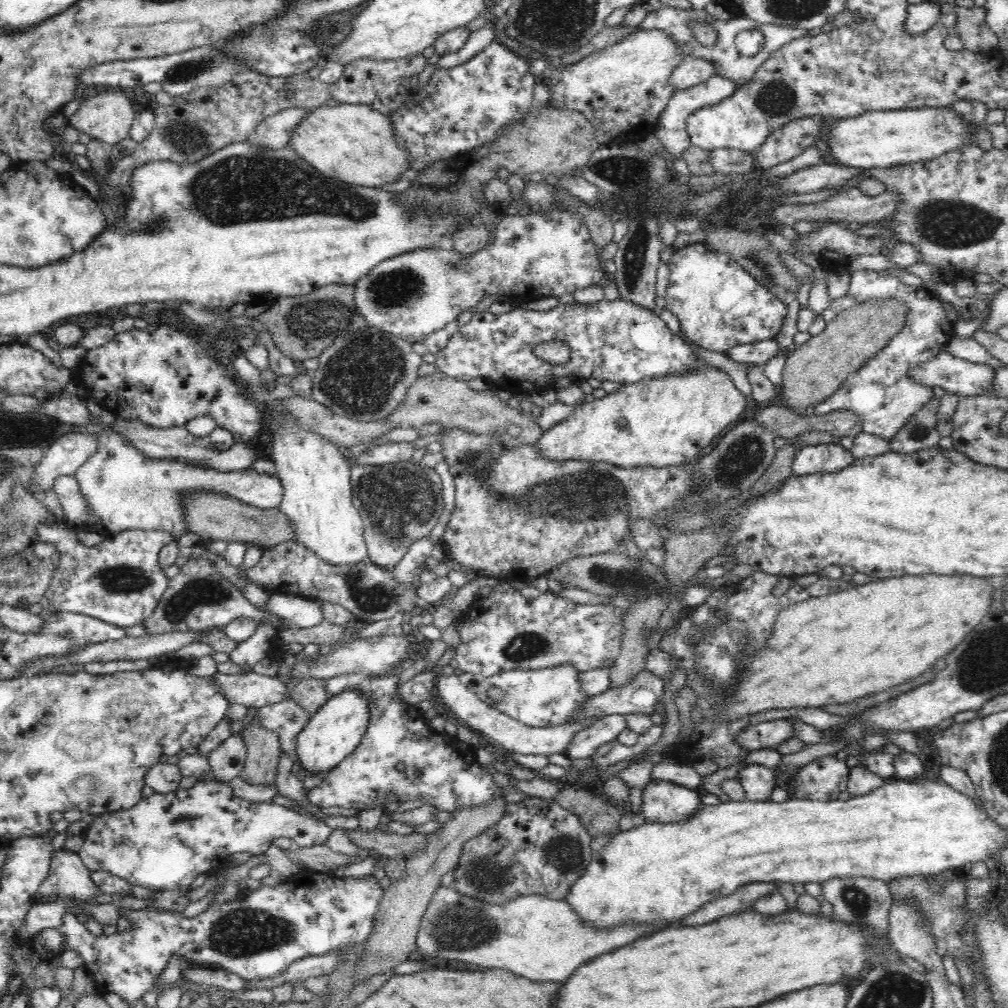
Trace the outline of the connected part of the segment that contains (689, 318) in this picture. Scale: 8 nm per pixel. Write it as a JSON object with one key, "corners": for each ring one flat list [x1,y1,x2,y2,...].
{"corners":[[690,244,675,251,667,265,670,276,665,292,665,308,680,321,682,337,694,346,724,354,734,346,774,339,780,333,784,319,788,316,786,304,778,293,758,283,754,276,728,254,712,250,706,244]]}

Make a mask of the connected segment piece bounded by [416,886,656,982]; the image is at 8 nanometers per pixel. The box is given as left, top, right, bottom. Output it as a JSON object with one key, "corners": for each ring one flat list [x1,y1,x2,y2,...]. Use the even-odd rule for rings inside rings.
{"corners":[[452,886,438,887,420,920,416,956,462,960,482,968,506,968,536,982,562,982,588,960,630,945,655,931,652,925,646,927,642,923,590,927,578,917,566,899,524,894,506,904,486,904,462,896]]}

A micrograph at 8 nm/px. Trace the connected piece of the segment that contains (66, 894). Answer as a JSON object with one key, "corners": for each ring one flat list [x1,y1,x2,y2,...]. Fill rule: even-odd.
{"corners":[[62,848,51,856,50,870,39,888,39,894,59,894,57,899,73,900,79,905,94,901,99,888,92,880,91,870,86,868,78,853]]}

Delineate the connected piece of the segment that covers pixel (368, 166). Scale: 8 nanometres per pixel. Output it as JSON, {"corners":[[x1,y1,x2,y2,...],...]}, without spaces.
{"corners":[[339,102,336,106,317,106,295,126,288,145,318,172,356,186,378,188,386,183,396,183,400,174,410,169,407,148,397,143,393,124,387,115,368,105]]}

